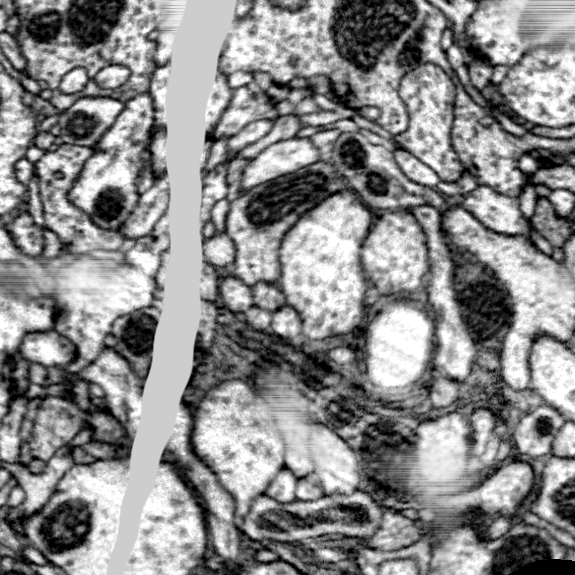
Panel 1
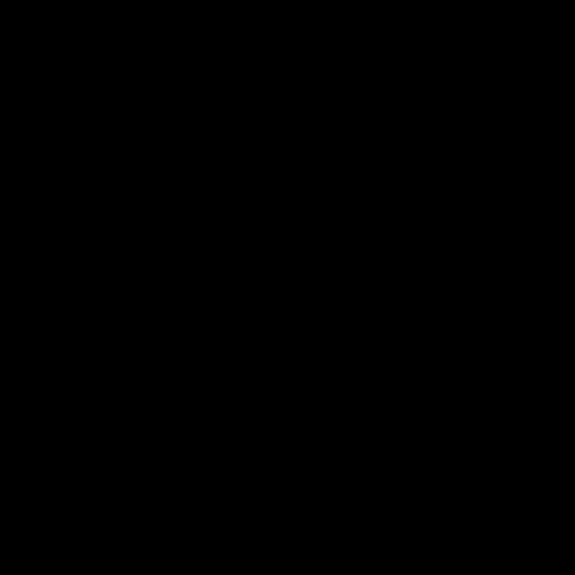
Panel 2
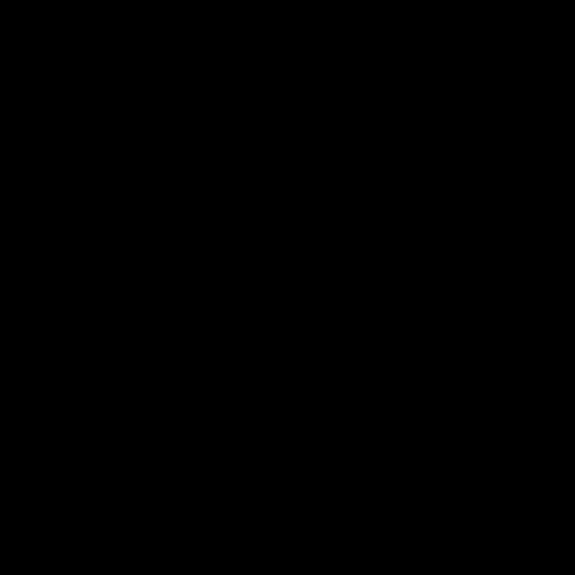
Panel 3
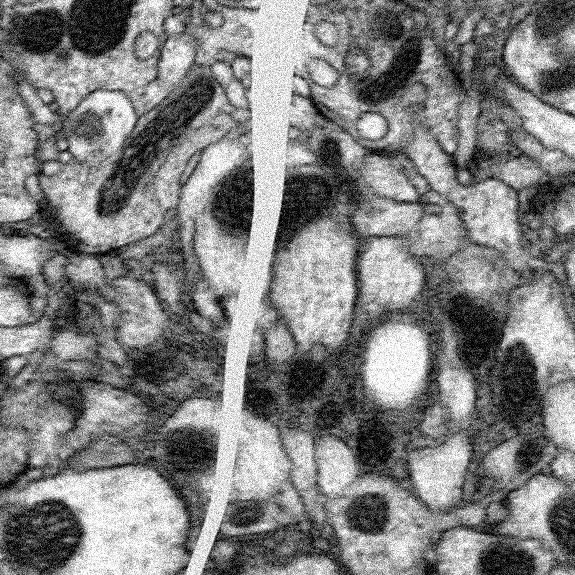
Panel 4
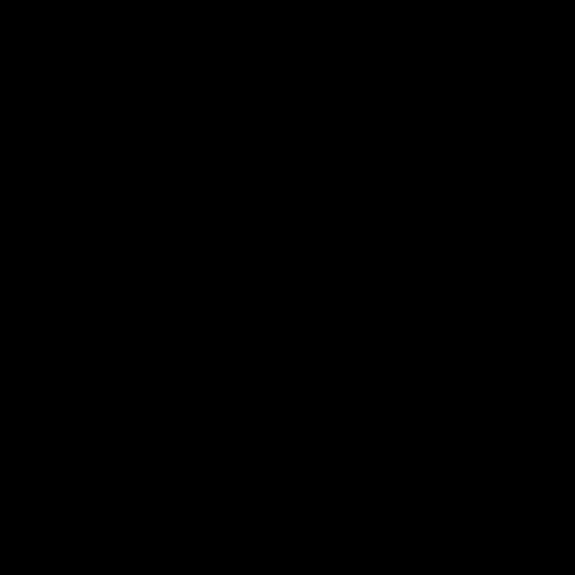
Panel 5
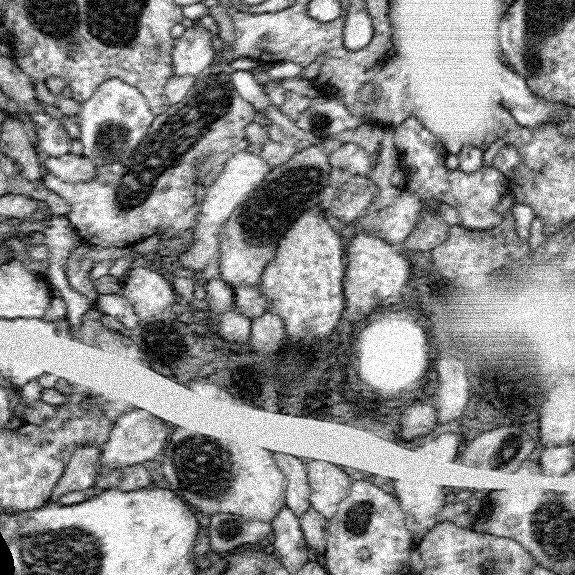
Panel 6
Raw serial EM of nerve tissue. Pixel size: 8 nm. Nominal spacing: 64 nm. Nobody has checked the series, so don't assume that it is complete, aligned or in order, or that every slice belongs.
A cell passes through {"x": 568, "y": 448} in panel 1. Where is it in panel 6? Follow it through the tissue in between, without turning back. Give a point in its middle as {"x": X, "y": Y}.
{"x": 556, "y": 463}

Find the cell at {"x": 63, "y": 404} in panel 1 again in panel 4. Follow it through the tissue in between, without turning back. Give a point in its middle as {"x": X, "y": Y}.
{"x": 29, "y": 407}

